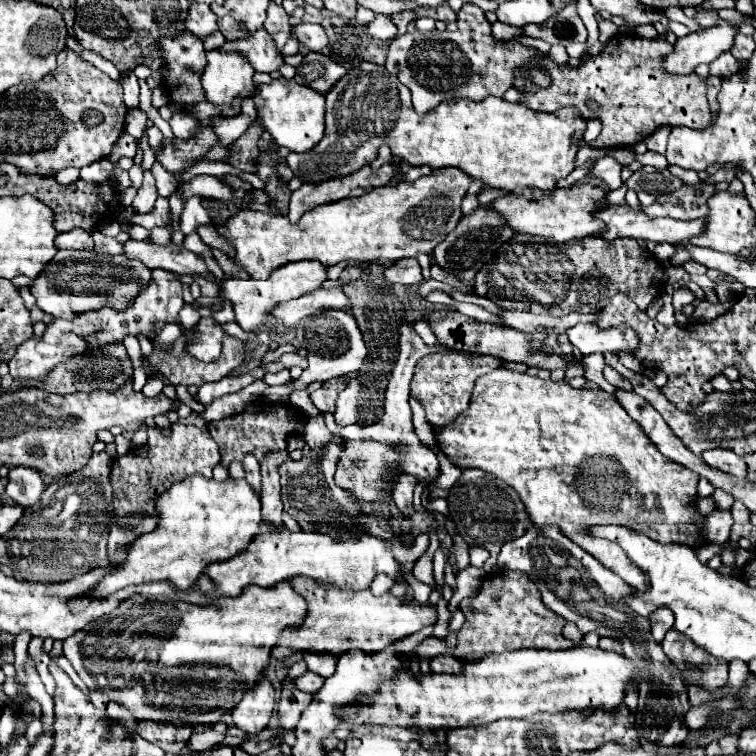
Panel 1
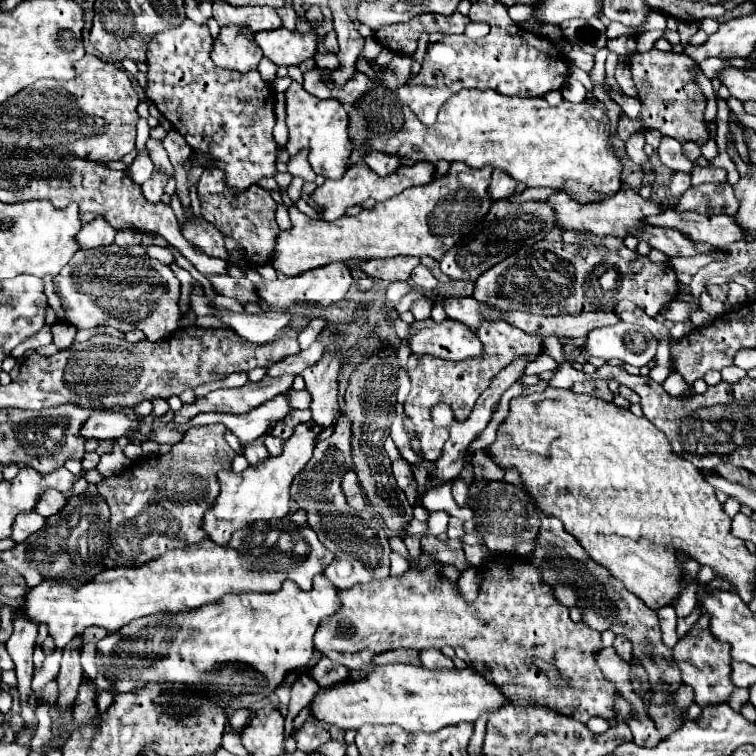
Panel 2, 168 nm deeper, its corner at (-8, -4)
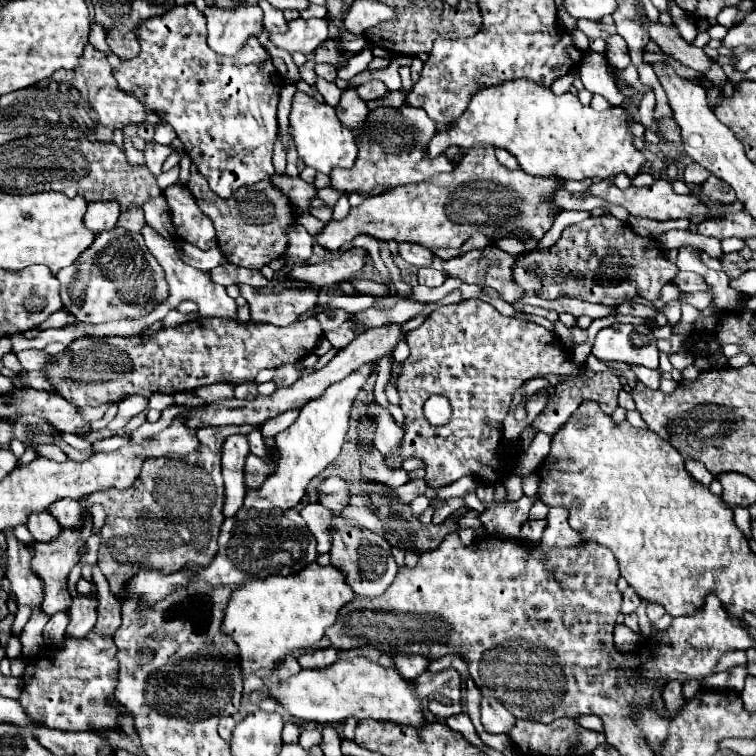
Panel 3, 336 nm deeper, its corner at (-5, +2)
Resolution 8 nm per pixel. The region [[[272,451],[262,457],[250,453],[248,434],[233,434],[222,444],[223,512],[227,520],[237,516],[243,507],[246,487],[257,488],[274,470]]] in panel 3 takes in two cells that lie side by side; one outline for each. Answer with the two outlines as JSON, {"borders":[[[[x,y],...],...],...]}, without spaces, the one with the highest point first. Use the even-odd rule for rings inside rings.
{"borders":[[[[233,434],[222,444],[223,512],[227,520],[236,517],[243,507],[246,490],[244,463],[250,454],[248,434]]],[[[269,450],[266,455],[262,457],[247,455],[244,463],[244,481],[246,487],[257,488],[264,482],[265,477],[274,470],[271,465],[272,451]]]]}

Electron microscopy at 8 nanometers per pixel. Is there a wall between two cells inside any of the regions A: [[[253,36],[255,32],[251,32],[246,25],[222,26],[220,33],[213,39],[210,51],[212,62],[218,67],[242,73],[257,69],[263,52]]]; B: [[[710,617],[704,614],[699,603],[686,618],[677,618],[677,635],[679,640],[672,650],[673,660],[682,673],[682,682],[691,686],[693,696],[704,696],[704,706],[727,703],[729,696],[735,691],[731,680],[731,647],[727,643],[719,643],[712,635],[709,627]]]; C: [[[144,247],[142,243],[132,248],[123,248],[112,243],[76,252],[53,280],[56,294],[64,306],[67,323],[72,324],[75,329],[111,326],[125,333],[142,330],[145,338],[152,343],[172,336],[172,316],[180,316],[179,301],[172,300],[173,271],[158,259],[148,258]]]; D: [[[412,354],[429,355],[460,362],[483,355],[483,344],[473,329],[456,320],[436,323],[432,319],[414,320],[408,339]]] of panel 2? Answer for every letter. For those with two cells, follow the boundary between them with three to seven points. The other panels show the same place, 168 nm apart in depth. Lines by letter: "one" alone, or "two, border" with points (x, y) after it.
A: one
B: two, border (703, 614), (691, 627), (679, 639)
C: one
D: one

